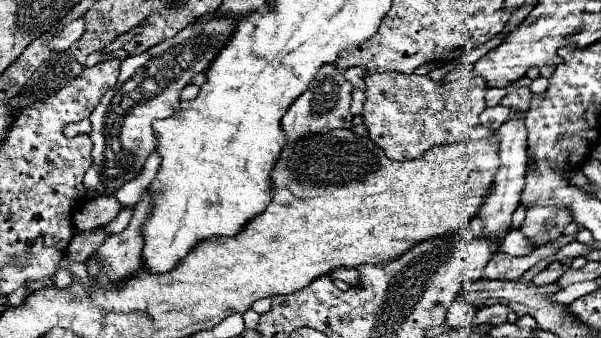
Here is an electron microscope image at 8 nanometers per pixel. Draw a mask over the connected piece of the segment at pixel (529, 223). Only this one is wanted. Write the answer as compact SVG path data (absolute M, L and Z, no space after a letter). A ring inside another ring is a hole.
M534 206L526 210L526 220L522 226L522 234L526 234L534 246L542 246L550 240L562 236L562 230L572 222L570 208L556 206Z

